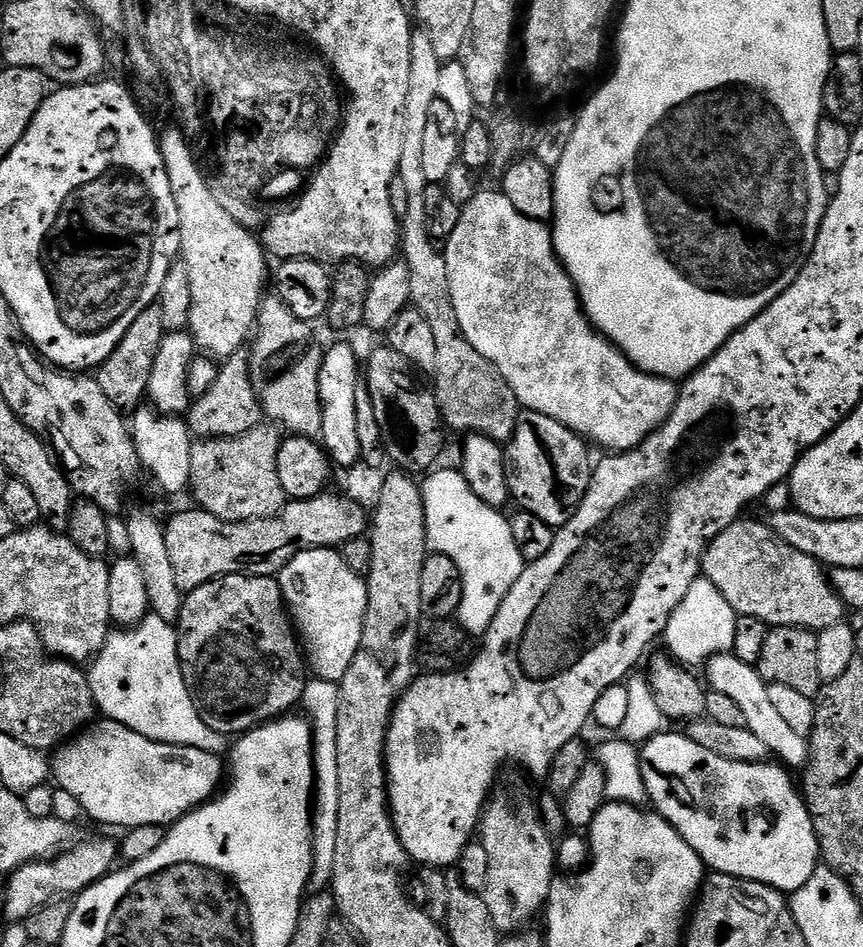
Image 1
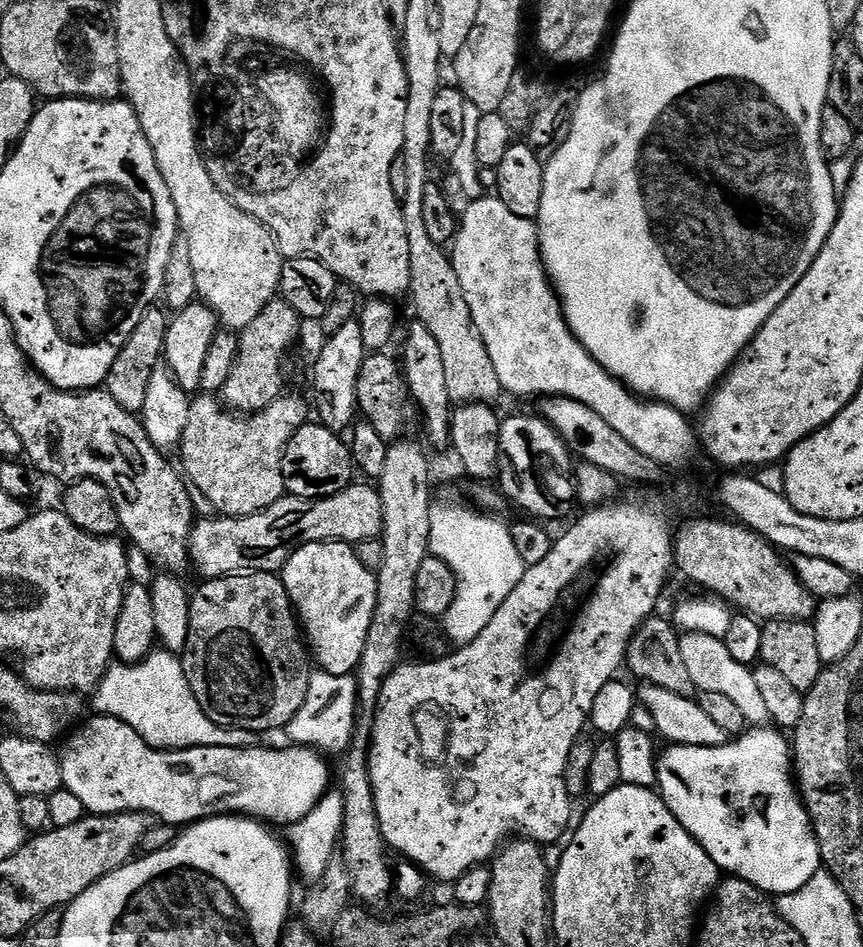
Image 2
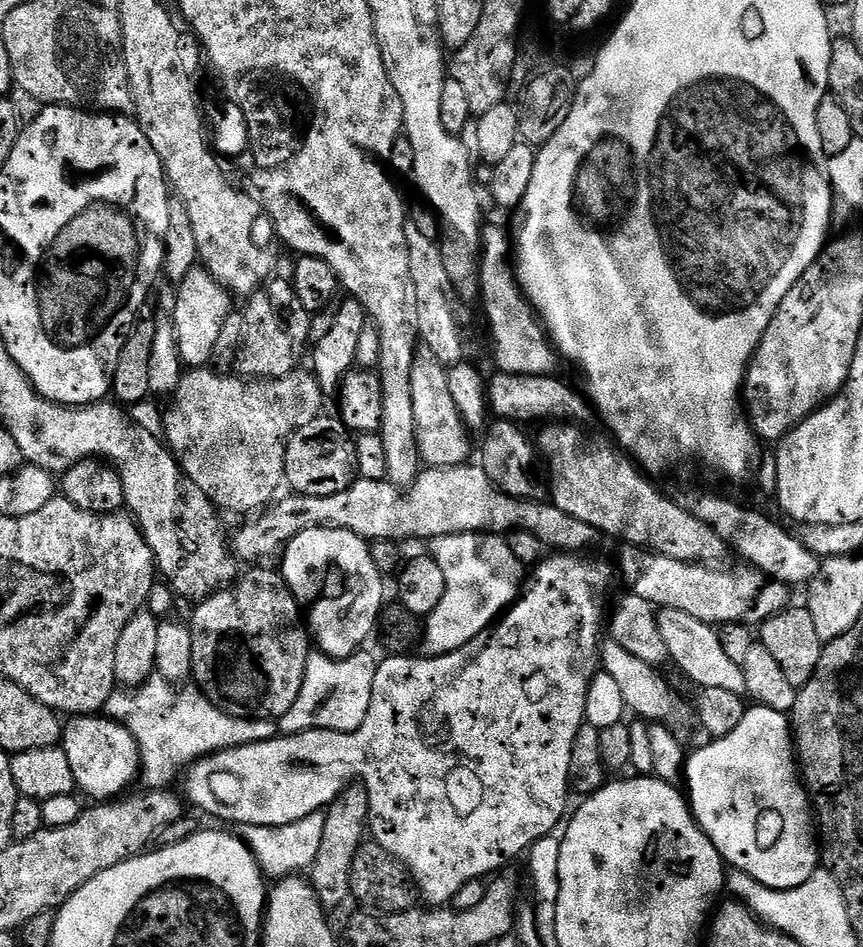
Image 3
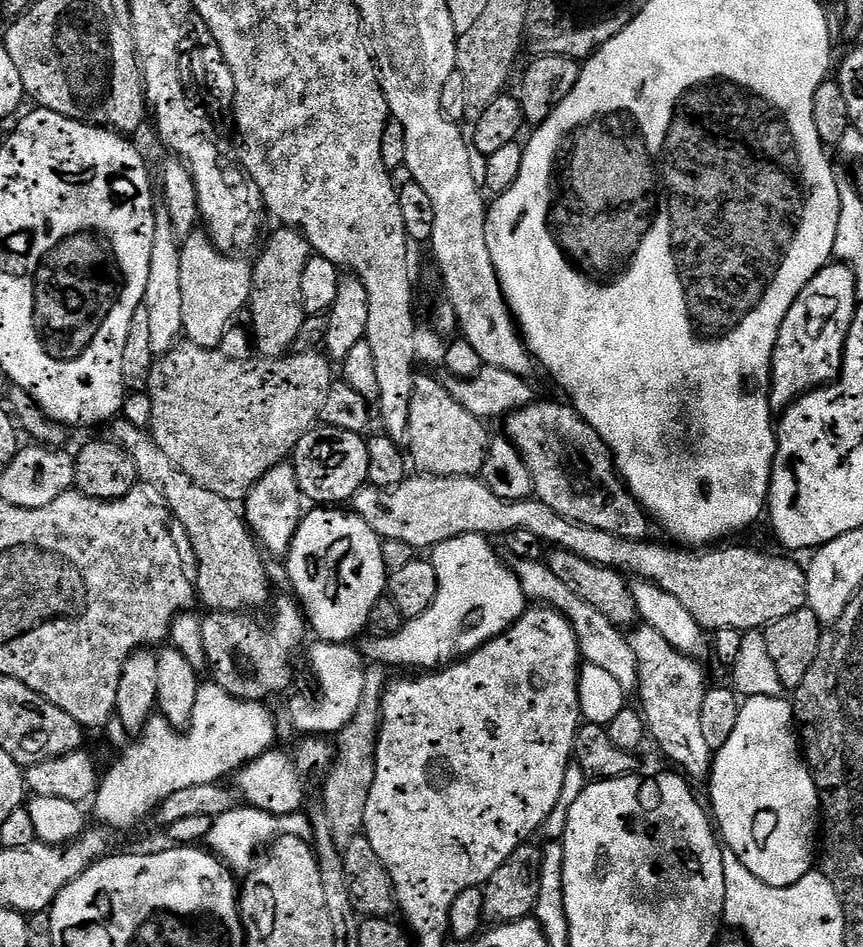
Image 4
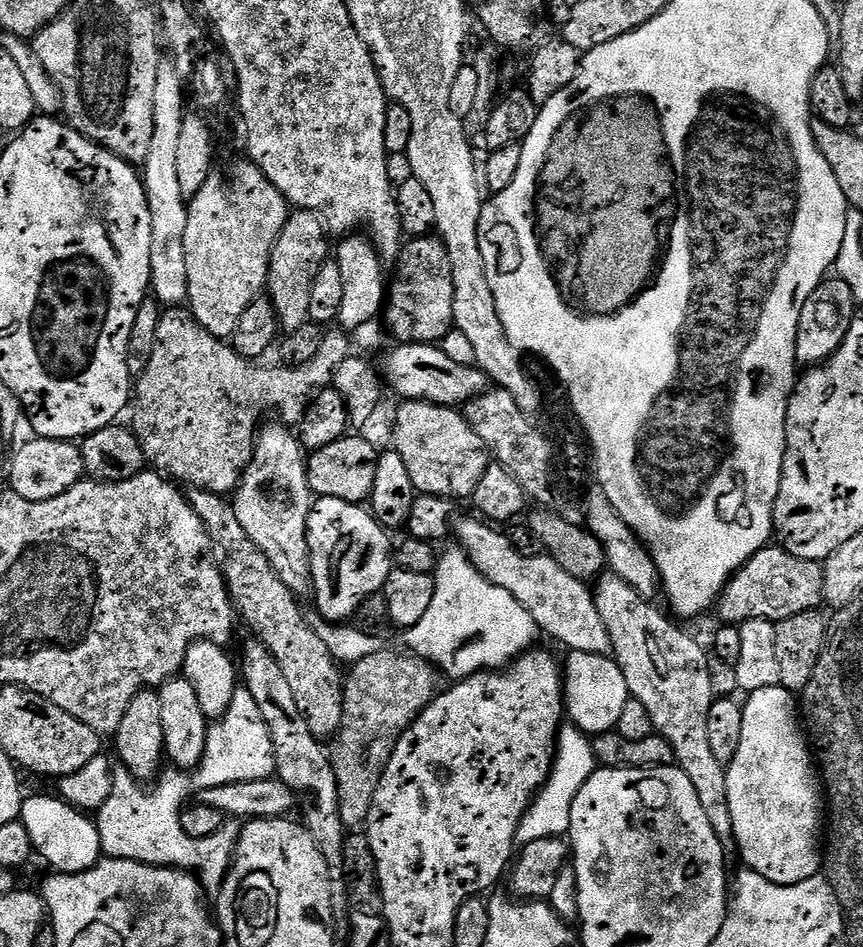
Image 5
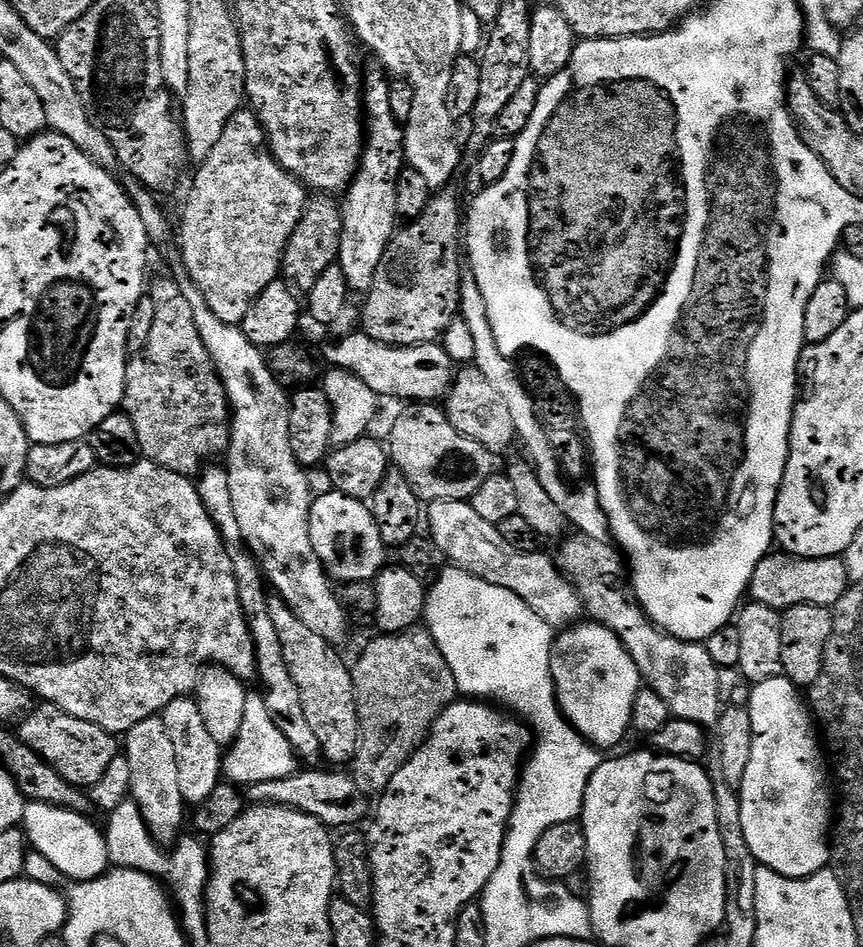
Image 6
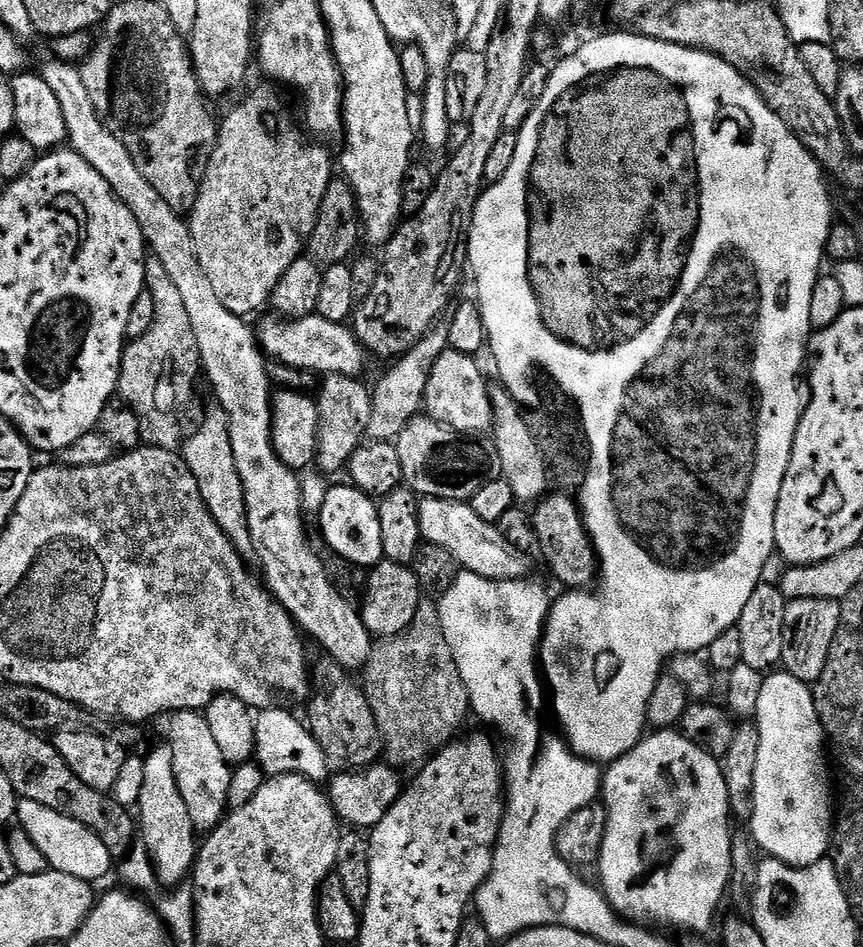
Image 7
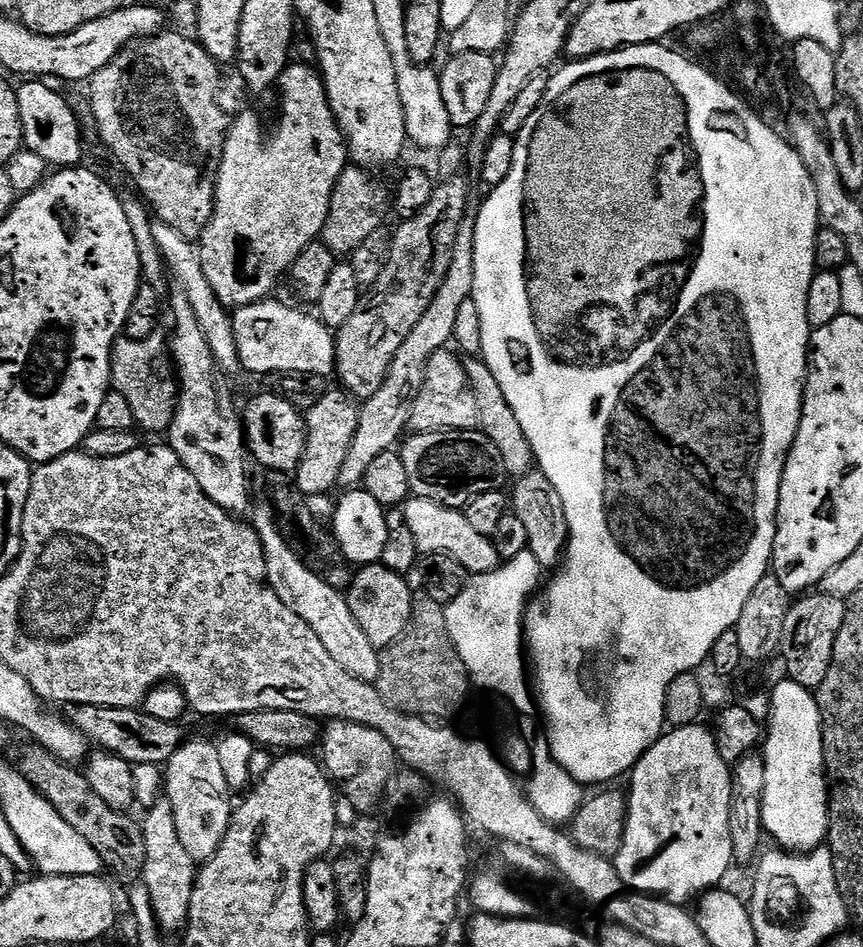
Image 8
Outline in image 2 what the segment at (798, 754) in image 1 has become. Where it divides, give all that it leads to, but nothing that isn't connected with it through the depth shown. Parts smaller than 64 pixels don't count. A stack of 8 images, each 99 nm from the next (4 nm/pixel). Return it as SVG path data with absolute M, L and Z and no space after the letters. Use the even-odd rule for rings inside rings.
M684 632L680 636L680 646L682 659L686 662L686 671L689 672L697 690L731 698L742 709L742 718L746 718L749 725L764 726L769 723L762 694L754 683L753 669L742 662L734 662L734 658L730 658L730 650L726 650L723 639L712 637L710 634Z

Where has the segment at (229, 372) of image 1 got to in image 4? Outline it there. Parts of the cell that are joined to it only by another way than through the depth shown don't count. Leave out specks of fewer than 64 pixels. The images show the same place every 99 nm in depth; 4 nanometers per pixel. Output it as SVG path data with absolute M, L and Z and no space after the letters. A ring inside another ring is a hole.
M287 226L277 227L277 232L264 244L260 257L252 264L252 299L250 301L250 312L252 308L252 324L250 332L254 337L254 348L261 357L283 358L293 351L298 330L302 330L304 321L304 307L302 306L302 270L306 270L306 262L314 254L308 238L303 232L297 232L295 228Z

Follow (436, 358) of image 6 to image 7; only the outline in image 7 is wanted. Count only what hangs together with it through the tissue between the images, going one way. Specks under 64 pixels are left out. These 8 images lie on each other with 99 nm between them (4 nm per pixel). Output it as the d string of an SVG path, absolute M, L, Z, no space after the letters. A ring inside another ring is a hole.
M268 314L260 325L255 325L254 331L256 343L265 357L287 368L301 368L313 374L339 374L357 378L365 375L366 353L360 345L360 339L347 323L335 324L317 315L301 320L286 320Z

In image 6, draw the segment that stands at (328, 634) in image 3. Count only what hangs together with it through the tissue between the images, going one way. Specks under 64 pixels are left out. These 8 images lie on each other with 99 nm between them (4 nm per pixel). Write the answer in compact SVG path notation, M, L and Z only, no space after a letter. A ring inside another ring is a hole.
M328 490L325 496L317 495L313 499L310 542L314 542L314 550L324 571L341 585L353 584L359 580L375 581L380 569L386 564L386 545L382 542L382 534L378 534L371 507L363 500L355 500L335 490Z

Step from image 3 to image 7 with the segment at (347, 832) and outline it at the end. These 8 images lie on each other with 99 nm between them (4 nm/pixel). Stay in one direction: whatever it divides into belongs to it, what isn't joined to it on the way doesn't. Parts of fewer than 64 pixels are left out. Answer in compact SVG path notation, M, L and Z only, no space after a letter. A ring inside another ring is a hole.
M421 599L418 614L414 614L414 622L410 622L408 629L373 647L368 656L368 663L362 669L362 675L364 697L368 699L368 705L380 731L383 759L397 770L405 770L404 768L410 767L411 764L419 765L427 761L461 731L460 723L470 716L468 691L454 662L454 654L442 634L440 610L435 599Z

